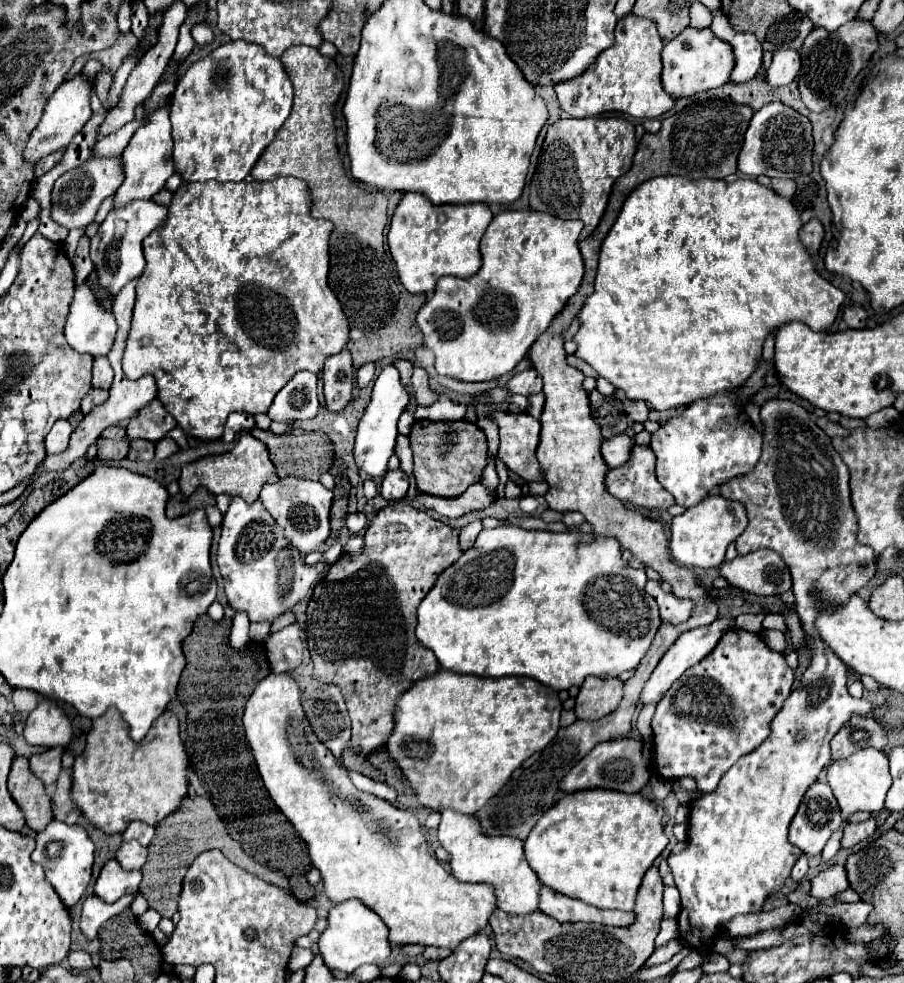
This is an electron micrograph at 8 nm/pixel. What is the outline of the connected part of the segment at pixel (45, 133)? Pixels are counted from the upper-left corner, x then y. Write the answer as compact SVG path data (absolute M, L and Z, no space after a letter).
M83 73L75 75L73 79L67 79L47 101L45 113L39 121L39 125L35 127L35 131L31 133L31 139L27 141L25 147L25 159L27 161L39 161L41 157L59 151L63 147L69 145L69 141L83 129L83 125L91 119L93 111L91 111L91 95L95 93L95 81L85 77Z

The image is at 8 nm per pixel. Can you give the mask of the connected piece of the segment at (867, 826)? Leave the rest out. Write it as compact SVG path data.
M869 817L867 821L861 821L861 823L847 823L845 829L843 829L843 839L841 839L841 845L843 847L853 847L857 843L861 843L863 839L867 839L869 835L873 835L877 829L877 823L873 817Z

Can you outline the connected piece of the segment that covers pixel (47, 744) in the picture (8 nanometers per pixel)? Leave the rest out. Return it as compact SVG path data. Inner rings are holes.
M41 699L25 721L25 741L45 749L67 747L71 741L71 723L51 699Z

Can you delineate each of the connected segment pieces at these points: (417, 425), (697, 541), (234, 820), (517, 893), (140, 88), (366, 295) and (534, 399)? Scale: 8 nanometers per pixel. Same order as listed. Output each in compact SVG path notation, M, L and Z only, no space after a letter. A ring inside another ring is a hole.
M415 421L409 433L413 449L413 477L417 489L437 497L457 497L469 485L481 481L487 465L487 439L469 421Z
M707 495L701 503L685 513L673 517L669 549L673 559L683 567L719 567L725 559L725 549L747 527L747 515L739 501L725 499L721 495Z
M207 615L197 617L193 633L183 641L183 653L187 657L187 665L183 669L183 675L181 675L181 681L177 687L177 699L185 703L185 711L187 711L185 749L191 759L191 769L203 779L205 789L207 789L217 813L223 817L229 835L241 843L243 851L249 857L257 857L255 859L257 863L269 867L271 871L279 871L287 877L293 877L293 875L305 875L311 869L307 847L305 847L303 839L299 835L295 835L293 825L281 815L281 811L271 801L267 789L263 787L261 775L255 767L255 761L253 761L253 755L251 755L249 743L245 739L243 725L241 725L241 715L243 715L247 699L251 697L257 683L269 675L269 663L265 657L265 649L261 643L255 643L255 641L267 637L269 627L271 625L267 625L267 623L251 623L249 637L253 641L247 645L247 649L235 651L227 643L229 629L231 629L227 619L213 623Z
M445 809L439 823L439 841L449 851L451 872L459 881L467 883L491 883L497 887L497 907L509 915L525 917L539 911L539 887L537 873L527 865L523 853L523 841L517 837L491 837L483 833L481 821L461 811Z
M175 1L175 3L171 3L171 5L165 9L163 21L161 21L159 29L157 29L157 43L153 45L151 51L147 51L147 53L141 57L141 61L137 63L137 67L131 71L131 75L129 75L129 79L127 79L127 83L125 83L125 87L123 87L121 105L119 105L119 107L113 107L113 109L109 111L109 115L105 117L103 125L99 127L99 135L115 133L115 131L121 129L125 123L129 123L129 121L133 119L135 105L143 103L143 101L151 95L151 91L153 91L155 85L159 83L161 75L165 73L169 59L173 57L173 51L175 51L175 45L177 45L177 37L179 37L179 27L183 25L185 17L187 17L187 7L185 7L181 1Z
M291 47L287 49L279 61L283 63L287 75L293 83L293 109L287 117L287 123L277 131L275 139L267 145L267 149L257 159L255 167L251 169L251 177L255 181L272 181L285 175L285 177L297 177L307 183L309 195L311 195L311 215L329 219L335 229L329 237L329 287L339 297L339 303L343 307L343 313L349 321L351 329L357 329L361 333L371 333L381 327L385 327L399 303L401 297L401 283L397 279L395 263L393 259L385 257L385 225L387 225L387 197L381 191L365 191L353 179L345 173L343 163L337 153L335 145L335 123L333 123L333 105L339 99L343 91L343 75L335 61L331 57L323 57L315 47Z
M543 393L529 395L529 409L527 409L527 413L533 415L535 419L539 419L541 411L543 411L543 405L545 405L545 395Z

